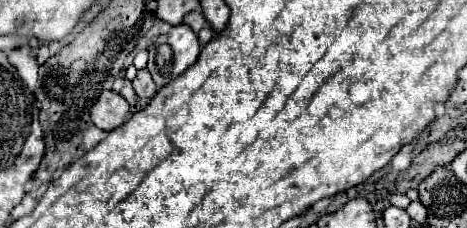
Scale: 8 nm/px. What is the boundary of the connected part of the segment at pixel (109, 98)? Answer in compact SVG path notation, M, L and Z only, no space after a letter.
M103 91L89 111L91 121L103 131L117 129L127 119L127 113L129 113L129 103L113 91Z

